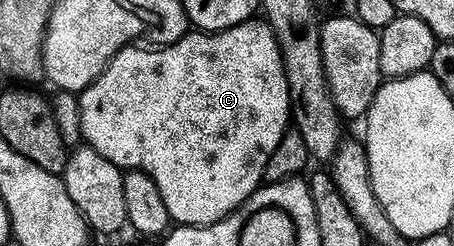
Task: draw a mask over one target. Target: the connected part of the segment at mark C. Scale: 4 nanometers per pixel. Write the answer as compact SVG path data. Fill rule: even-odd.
M250 18L231 26L222 32L190 31L182 40L176 40L173 44L150 47L150 52L141 46L126 46L120 52L113 55L113 59L96 78L86 86L79 94L81 101L81 134L84 143L93 148L107 162L111 162L116 168L122 170L136 170L145 172L159 186L159 194L163 194L163 202L167 206L167 214L170 221L182 224L214 224L236 212L241 203L248 196L256 192L262 183L267 158L279 146L279 138L291 124L291 109L289 107L289 87L287 86L287 74L285 63L281 57L281 48L277 44L277 34L269 27L268 23L260 19Z

